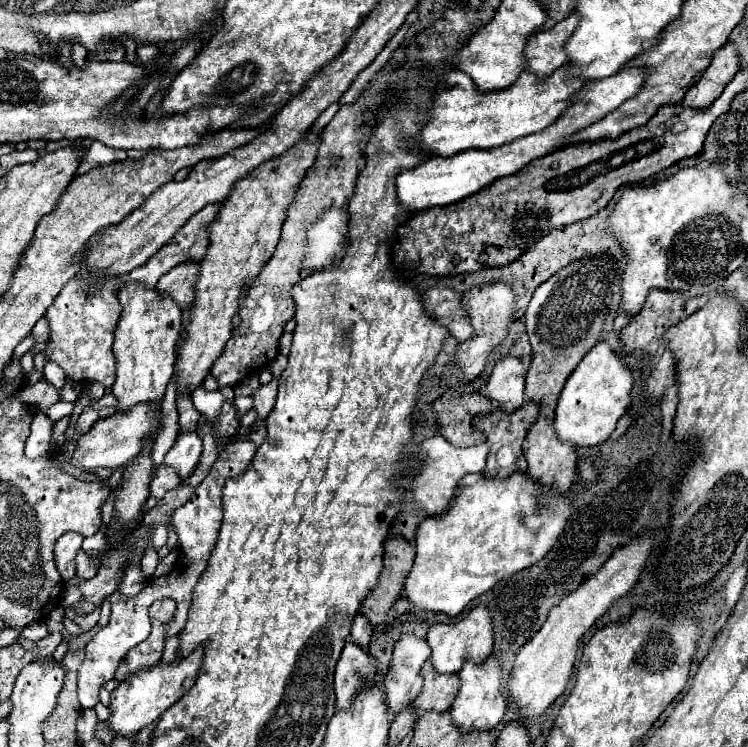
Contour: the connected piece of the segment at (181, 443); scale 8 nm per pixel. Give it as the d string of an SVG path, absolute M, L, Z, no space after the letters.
M180 433L174 447L166 453L162 465L176 469L178 477L186 479L194 471L200 453L202 453L200 437L196 433Z

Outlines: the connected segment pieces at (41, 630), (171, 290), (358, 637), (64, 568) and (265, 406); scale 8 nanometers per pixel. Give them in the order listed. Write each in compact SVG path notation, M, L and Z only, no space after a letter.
M44 621L42 623L32 623L20 635L26 637L26 639L30 639L30 641L38 641L38 639L42 639L42 637L48 635L48 627L46 627Z
M194 261L174 267L170 273L160 277L156 291L168 295L174 303L178 303L180 309L190 307L194 303L194 289L192 287L198 279L198 269L200 269L200 265Z
M358 613L356 617L354 617L354 623L352 623L352 641L354 643L358 643L360 647L368 647L368 643L370 643L370 637L372 637L372 625L370 625L370 621L362 615L362 613Z
M70 531L70 533L64 533L54 545L56 567L64 581L70 581L76 575L76 553L80 551L82 539L84 539L82 535Z
M272 379L270 383L262 385L262 387L252 395L254 411L256 411L256 419L258 419L258 421L264 421L264 419L268 417L268 413L272 411L274 401L276 401L276 393L278 393L278 379Z

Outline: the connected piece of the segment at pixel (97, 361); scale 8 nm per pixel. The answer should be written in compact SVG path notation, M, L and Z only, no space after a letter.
M76 275L72 281L66 283L66 287L60 291L60 295L54 299L52 307L46 311L44 319L50 327L50 337L44 349L46 361L52 361L60 365L66 373L66 379L72 383L102 383L104 387L112 387L114 383L114 353L112 353L112 341L114 341L114 329L120 321L122 307L118 303L114 285L116 279L108 279L98 285L94 293L84 293L82 287L88 285L88 279L82 275Z

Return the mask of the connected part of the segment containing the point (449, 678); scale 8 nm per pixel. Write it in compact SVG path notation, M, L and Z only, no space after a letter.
M426 661L420 669L420 675L424 679L422 693L414 699L414 715L420 717L424 711L448 711L458 689L460 681L458 675L440 675L434 671L430 661Z

